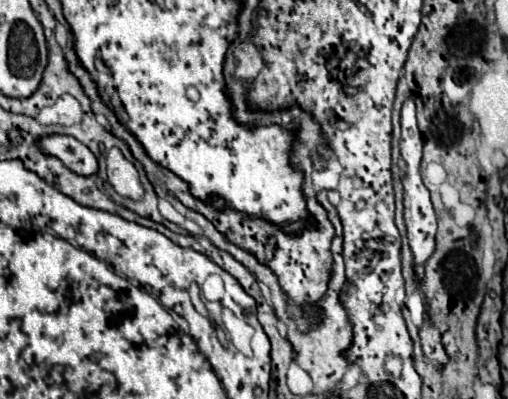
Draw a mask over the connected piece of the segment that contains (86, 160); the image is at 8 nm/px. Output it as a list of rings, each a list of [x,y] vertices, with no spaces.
[[[60,134],[44,136],[40,140],[40,146],[42,150],[54,150],[48,154],[58,156],[66,168],[70,168],[80,176],[92,176],[98,170],[97,158],[90,152],[90,148],[86,148],[82,142],[78,142],[72,136],[60,136]]]

